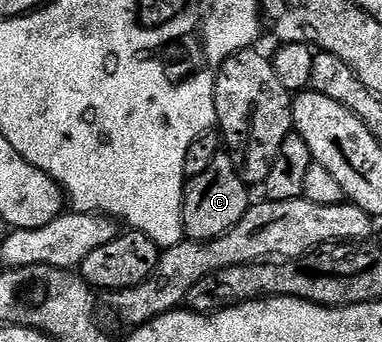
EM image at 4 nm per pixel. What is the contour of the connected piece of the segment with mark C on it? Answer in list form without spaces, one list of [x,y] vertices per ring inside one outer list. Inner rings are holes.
[[[223,152],[212,160],[211,166],[200,176],[189,179],[182,192],[182,232],[189,241],[207,242],[228,232],[249,212],[251,191],[236,172],[229,153]]]

